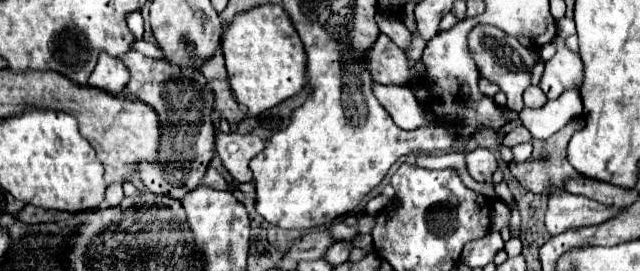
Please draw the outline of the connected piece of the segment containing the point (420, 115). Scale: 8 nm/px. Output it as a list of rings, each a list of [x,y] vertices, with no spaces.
[[[373,83],[373,95],[385,107],[385,111],[391,115],[395,125],[405,131],[419,129],[433,121],[431,111],[415,99],[415,95],[409,87]]]

